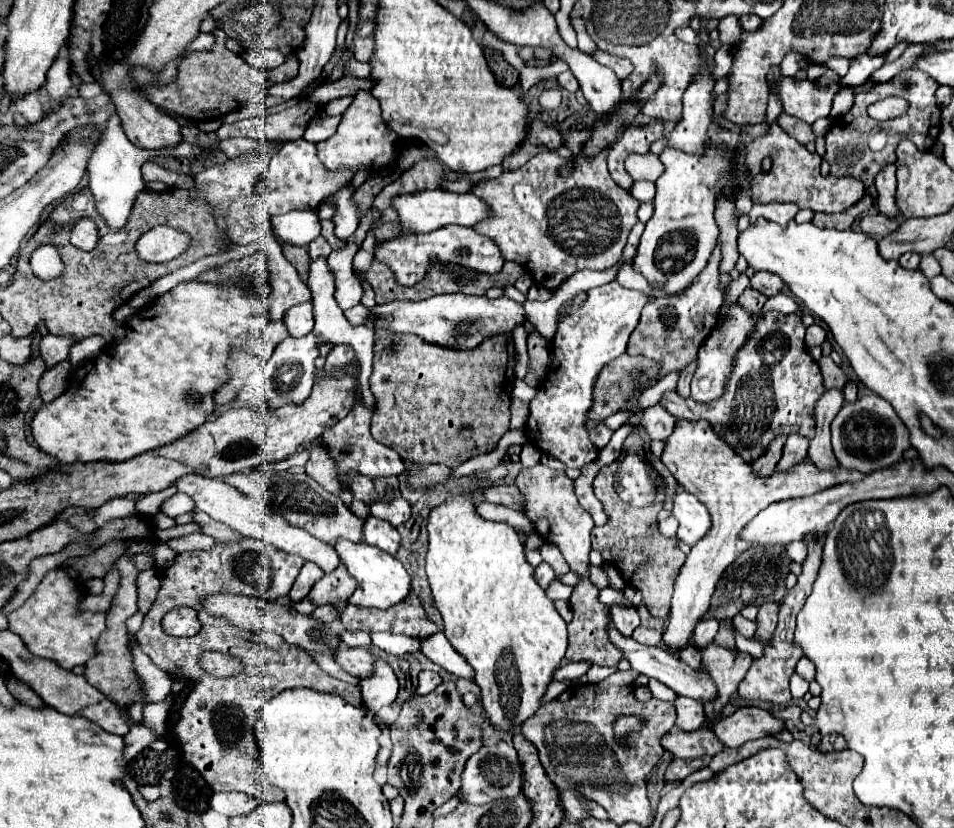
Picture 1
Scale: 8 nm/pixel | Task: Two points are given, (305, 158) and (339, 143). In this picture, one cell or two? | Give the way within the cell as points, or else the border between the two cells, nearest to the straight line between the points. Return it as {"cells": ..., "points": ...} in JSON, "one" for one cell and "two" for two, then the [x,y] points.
{"cells":"two","points":[[316,144],[317,157],[323,162],[323,165],[325,165],[327,169],[339,170],[341,167],[346,167],[352,169],[353,175]]}

